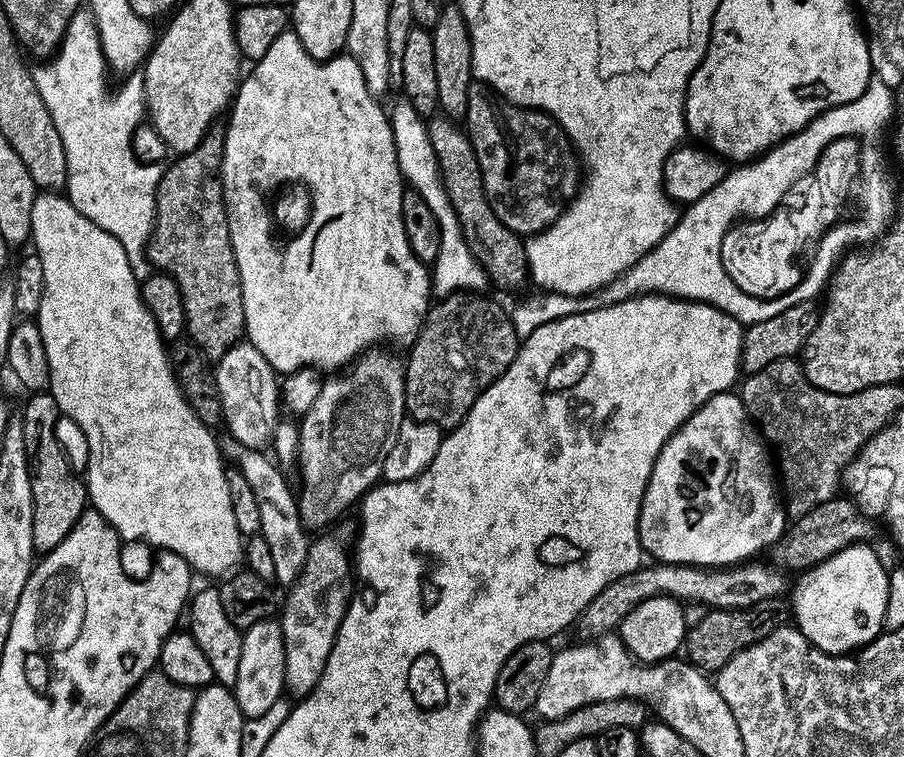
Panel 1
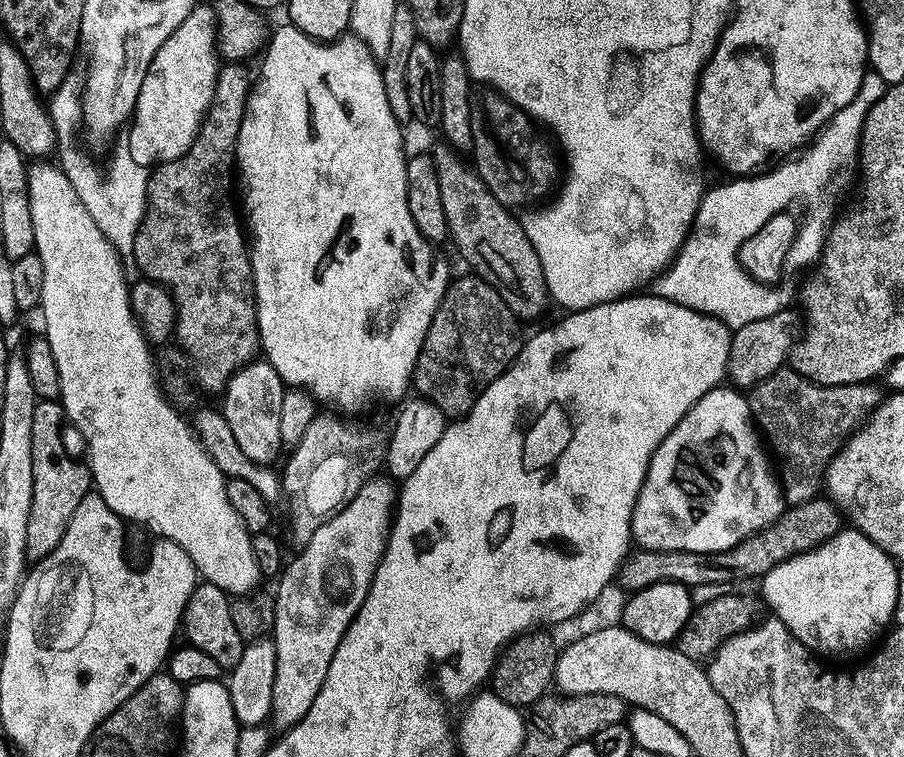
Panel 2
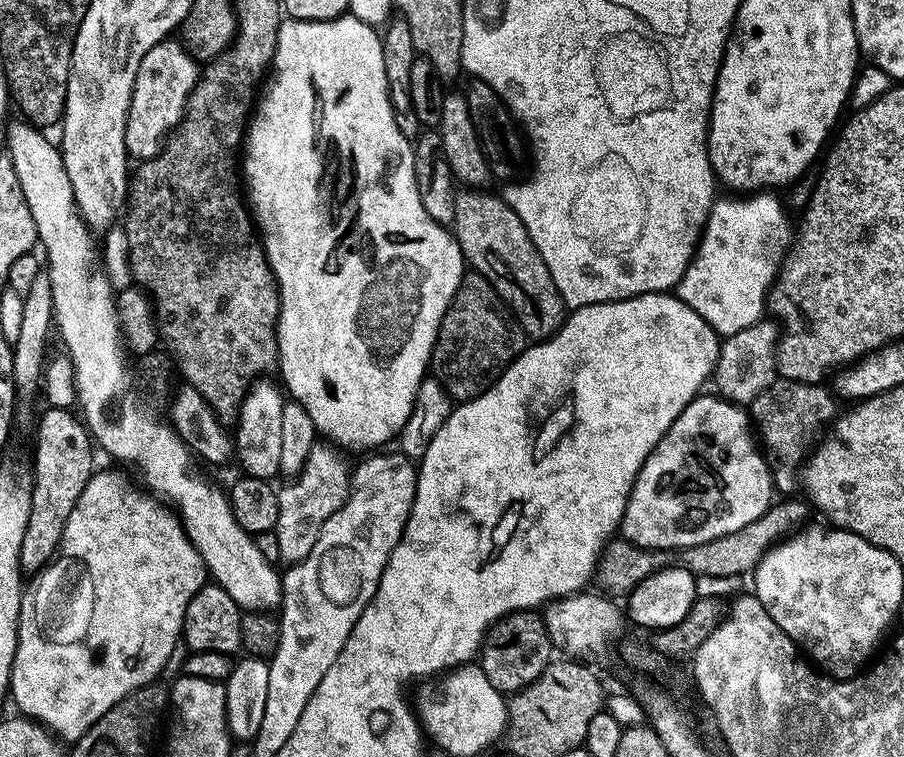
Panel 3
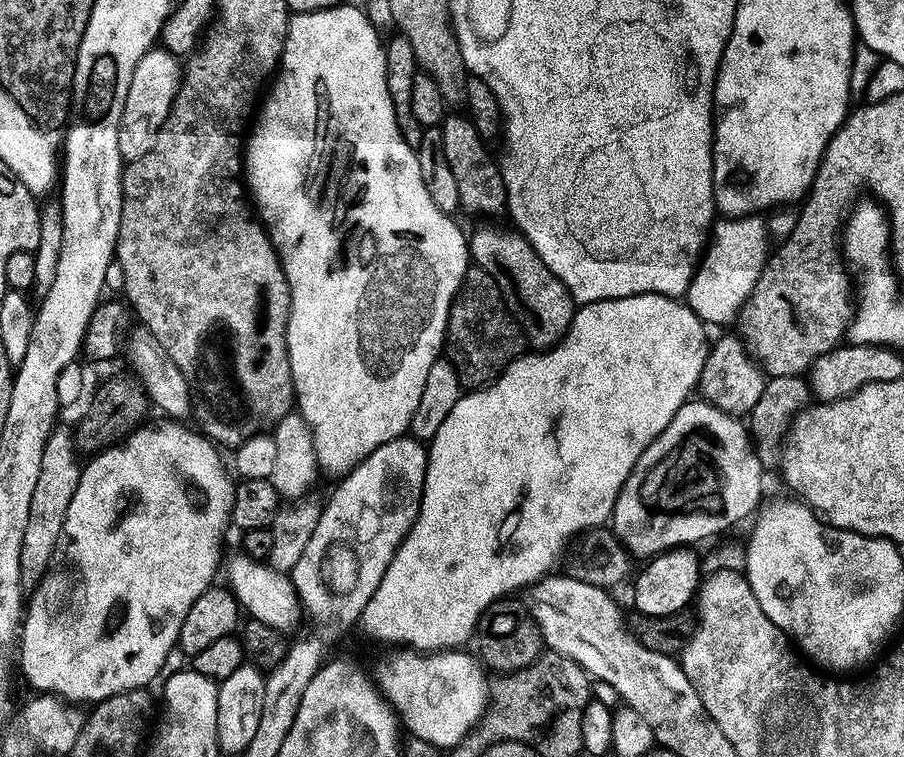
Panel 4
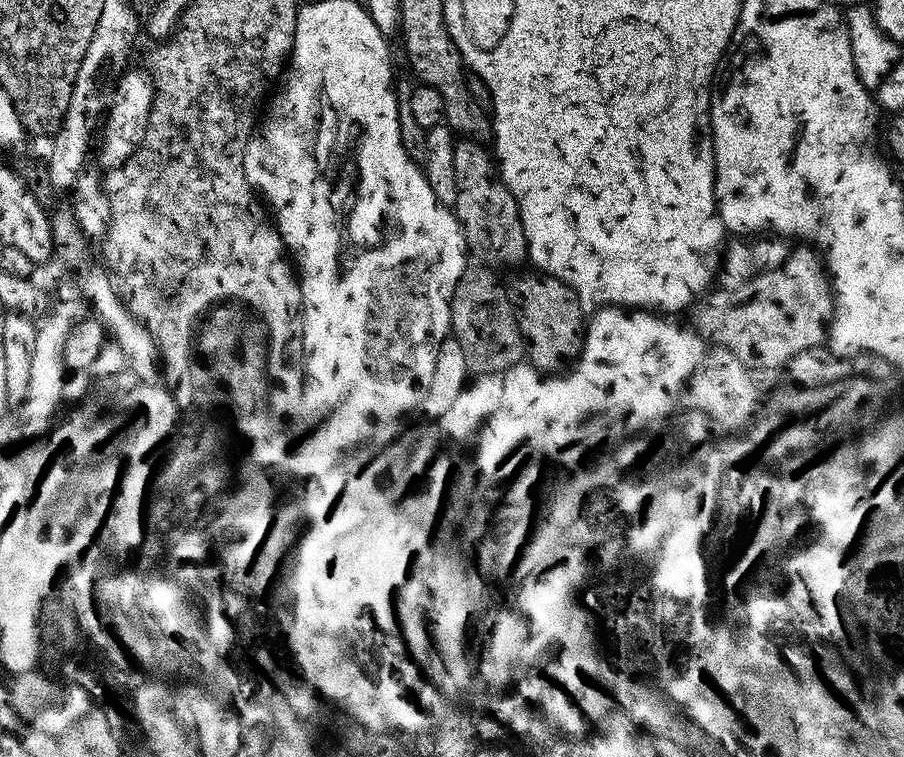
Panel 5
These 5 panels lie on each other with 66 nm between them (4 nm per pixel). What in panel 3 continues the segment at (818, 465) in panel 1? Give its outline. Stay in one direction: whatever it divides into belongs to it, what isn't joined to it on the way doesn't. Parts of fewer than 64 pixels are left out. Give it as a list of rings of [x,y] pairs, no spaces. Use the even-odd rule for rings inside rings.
[[[777,378],[766,391],[758,394],[758,398],[750,405],[751,415],[755,423],[756,420],[760,423],[764,444],[768,447],[767,455],[770,457],[770,469],[775,487],[781,493],[794,491],[796,484],[798,488],[798,477],[801,475],[802,465],[810,452],[808,443],[824,427],[827,429],[837,415],[837,397],[828,388],[827,390],[820,384],[800,384],[797,380]]]

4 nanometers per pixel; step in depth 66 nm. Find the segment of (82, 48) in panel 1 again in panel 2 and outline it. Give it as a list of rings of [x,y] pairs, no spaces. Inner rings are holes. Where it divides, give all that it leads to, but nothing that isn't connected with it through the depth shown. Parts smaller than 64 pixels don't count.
[[[69,78],[64,85],[50,96],[50,115],[52,125],[56,127],[56,139],[59,144],[58,157],[64,173],[70,178],[72,188],[78,194],[82,206],[98,222],[98,230],[111,244],[116,247],[121,261],[132,260],[132,247],[134,238],[138,234],[140,224],[144,220],[144,211],[148,209],[148,177],[149,173],[142,166],[138,166],[130,158],[127,147],[120,146],[120,149],[112,156],[108,164],[108,173],[100,180],[100,172],[72,145],[72,135],[78,132],[80,118],[80,93],[77,81]]]

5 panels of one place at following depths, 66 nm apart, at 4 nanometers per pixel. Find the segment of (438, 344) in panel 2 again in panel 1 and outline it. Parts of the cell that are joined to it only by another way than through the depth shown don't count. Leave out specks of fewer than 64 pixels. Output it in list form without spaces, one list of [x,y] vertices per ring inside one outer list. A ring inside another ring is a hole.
[[[453,294],[437,299],[435,303],[428,309],[428,313],[424,316],[424,325],[420,327],[420,332],[416,335],[415,340],[411,341],[408,352],[408,364],[403,365],[404,369],[404,406],[407,415],[413,420],[421,420],[427,424],[438,426],[442,430],[451,430],[461,424],[466,418],[466,414],[474,406],[474,402],[487,390],[497,378],[505,372],[510,366],[510,362],[514,362],[516,352],[521,346],[521,341],[516,335],[516,331],[512,326],[512,320],[507,311],[503,312],[498,305],[492,300],[487,300],[484,294]]]

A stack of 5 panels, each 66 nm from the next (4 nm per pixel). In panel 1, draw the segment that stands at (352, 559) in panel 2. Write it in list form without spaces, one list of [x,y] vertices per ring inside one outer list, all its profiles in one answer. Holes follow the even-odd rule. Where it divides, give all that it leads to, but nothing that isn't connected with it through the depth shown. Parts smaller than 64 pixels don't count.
[[[332,536],[313,539],[305,564],[287,589],[288,597],[282,600],[282,611],[278,616],[284,639],[284,687],[296,698],[309,696],[314,686],[318,686],[318,678],[322,678],[322,670],[326,668],[326,658],[334,646],[353,588],[349,549],[347,552]]]

